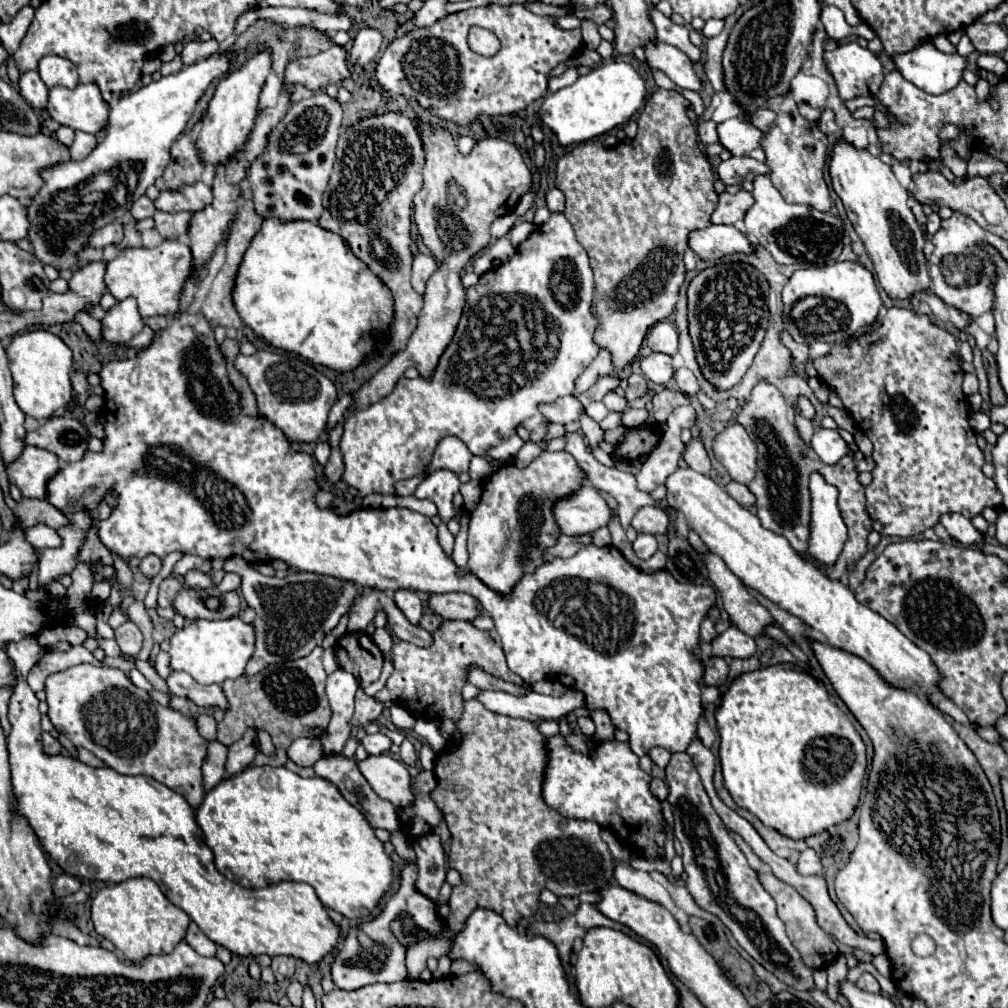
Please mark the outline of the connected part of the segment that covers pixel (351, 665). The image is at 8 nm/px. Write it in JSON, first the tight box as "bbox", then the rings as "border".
{"bbox":[335,632,381,688],"border":[[[347,632],[345,636],[337,638],[335,656],[339,668],[355,676],[359,688],[367,688],[381,676],[381,650],[365,632]]]}

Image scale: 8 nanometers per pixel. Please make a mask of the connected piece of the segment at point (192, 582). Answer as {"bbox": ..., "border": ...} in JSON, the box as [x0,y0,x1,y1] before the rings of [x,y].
{"bbox":[185,570,213,588],"border":[[[191,570],[185,574],[185,584],[189,588],[209,588],[213,586],[211,582],[211,576],[207,576],[205,572],[199,572],[199,570]]]}

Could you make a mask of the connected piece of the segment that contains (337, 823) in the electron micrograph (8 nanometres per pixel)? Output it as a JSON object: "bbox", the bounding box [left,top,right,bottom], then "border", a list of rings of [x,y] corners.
{"bbox":[195,766,391,918],"border":[[[251,766],[211,788],[197,808],[195,820],[203,832],[205,844],[213,850],[217,870],[245,888],[263,888],[281,880],[307,882],[327,908],[347,918],[367,916],[389,890],[391,858],[383,852],[383,844],[373,836],[373,828],[363,814],[347,804],[331,782],[319,776],[301,778],[285,766]]]}

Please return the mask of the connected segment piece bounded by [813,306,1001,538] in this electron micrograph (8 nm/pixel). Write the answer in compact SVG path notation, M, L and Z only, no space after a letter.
M891 306L881 312L877 328L851 336L847 342L835 342L829 354L813 360L817 376L841 398L857 428L873 442L875 468L871 472L873 482L865 488L865 506L873 530L881 536L913 538L933 528L945 512L959 512L965 518L973 518L985 506L1001 506L1001 492L981 472L985 458L977 446L975 430L969 426L967 396L961 390L965 372L961 362L955 360L957 354L959 342L949 330L937 326L927 314Z

